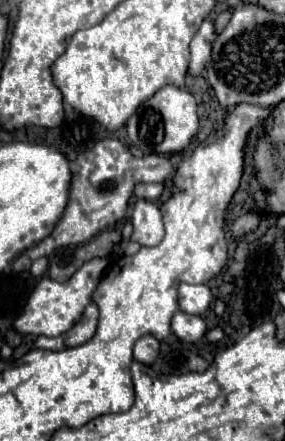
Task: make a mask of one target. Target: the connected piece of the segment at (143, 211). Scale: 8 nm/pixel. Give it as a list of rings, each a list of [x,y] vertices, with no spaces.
[[[137,200],[133,208],[133,234],[131,240],[139,242],[141,246],[157,246],[163,238],[163,220],[161,212],[155,202],[149,200]]]

